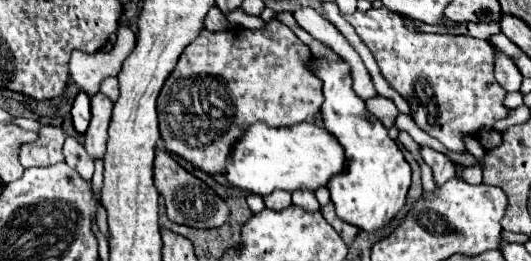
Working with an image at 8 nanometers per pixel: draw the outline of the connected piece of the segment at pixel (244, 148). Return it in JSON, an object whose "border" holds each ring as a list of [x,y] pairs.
{"border":[[[265,122],[251,124],[241,140],[231,150],[225,162],[225,178],[231,186],[247,190],[251,194],[265,196],[273,190],[317,190],[327,186],[329,178],[341,172],[345,166],[345,154],[341,144],[325,132],[325,128],[313,122],[301,122],[293,126],[273,128]]]}

